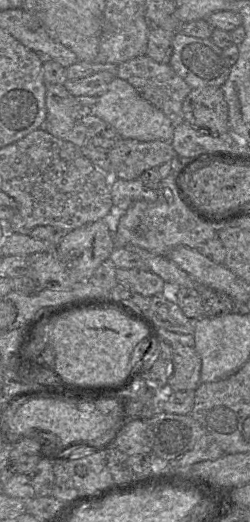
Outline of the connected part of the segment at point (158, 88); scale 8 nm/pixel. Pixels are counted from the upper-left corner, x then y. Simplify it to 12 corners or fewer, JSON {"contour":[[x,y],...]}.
{"contour":[[143,55],[119,64],[116,77],[185,122],[192,88],[169,64]]}

